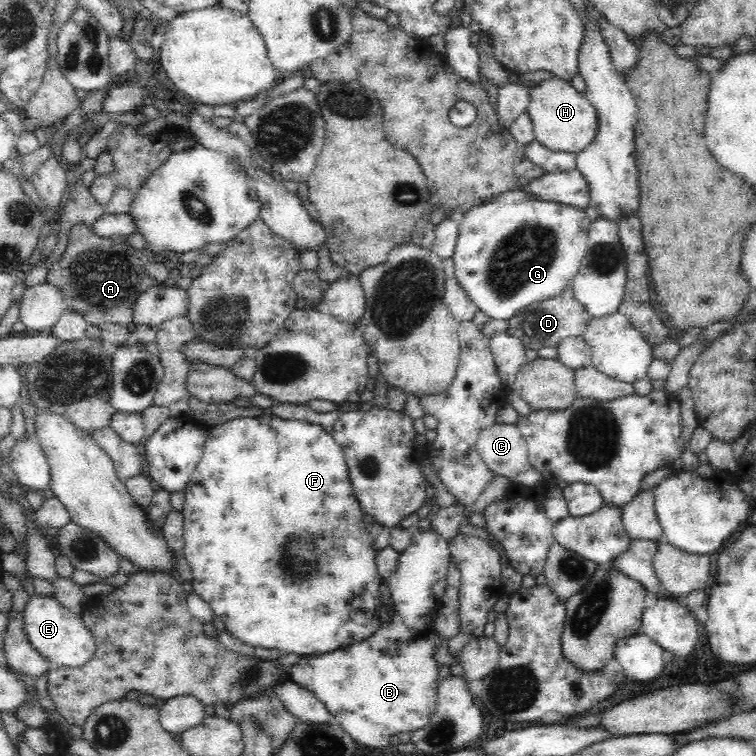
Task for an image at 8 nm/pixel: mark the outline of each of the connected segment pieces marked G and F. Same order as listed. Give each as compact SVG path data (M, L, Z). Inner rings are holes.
M523 190L502 192L467 210L459 223L457 243L452 256L456 280L466 289L478 311L494 320L509 321L521 308L560 296L562 290L570 286L587 251L590 225L585 209L549 203L525 194Z
M262 414L262 415L260 415L260 416L259 416L259 417L236 417L236 418L235 418L235 419L232 419L232 420L229 420L229 421L228 421L228 422L225 422L225 423L224 423L224 424L219 424L219 425L218 425L218 426L215 426L215 427L211 427L211 428L209 428L209 429L207 429L207 431L208 431L208 433L207 433L207 439L206 439L206 442L205 442L205 445L204 445L204 448L203 448L203 455L202 455L202 458L200 458L200 462L198 462L198 466L196 466L196 470L194 470L194 472L193 472L193 473L192 473L192 476L191 476L191 478L190 478L190 480L189 480L189 481L188 481L188 484L187 484L187 485L186 485L186 488L185 488L185 489L184 489L184 490L183 490L183 491L184 491L184 492L185 492L185 504L184 504L184 509L183 509L183 510L182 510L182 511L181 511L181 514L182 514L182 517L183 517L183 520L184 520L184 526L183 526L183 540L184 540L184 543L185 543L185 544L184 544L184 547L183 547L183 548L182 548L182 551L181 551L181 552L180 552L180 553L181 553L181 555L182 555L182 556L183 556L183 557L184 557L184 558L185 558L185 560L186 560L186 561L187 561L187 562L188 562L188 565L189 565L189 566L190 566L190 568L192 568L192 575L193 575L193 578L192 578L192 579L191 579L191 581L190 581L190 582L191 582L191 584L192 584L192 585L193 585L193 590L194 590L194 591L195 591L195 592L196 592L196 594L198 594L198 596L200 596L200 598L202 598L202 600L205 600L205 601L206 601L206 602L208 602L208 604L210 604L210 608L211 608L211 609L212 609L212 612L214 612L214 614L216 614L216 616L218 616L218 618L220 618L220 620L222 620L222 623L223 623L223 624L224 624L224 625L225 625L225 624L226 624L226 627L225 627L225 628L226 628L226 631L227 631L227 632L228 632L228 633L230 633L230 634L232 634L232 635L233 635L233 636L234 636L234 637L235 637L235 638L237 638L237 639L240 639L240 641L242 641L242 643L244 643L244 644L246 644L246 645L247 645L247 646L250 646L250 647L261 647L261 648L265 648L265 649L278 649L278 650L279 650L279 651L280 651L280 652L281 652L281 653L285 653L285 654L290 654L290 652L292 652L292 654L298 654L298 656L300 656L300 657L304 657L304 656L306 656L306 657L311 657L311 656L314 656L314 655L321 655L321 654L324 654L324 653L327 653L327 652L332 652L332 651L335 651L335 650L336 650L336 649L340 649L340 648L350 648L350 646L352 646L352 644L354 644L354 642L357 642L357 641L362 641L362 640L366 640L366 638L369 638L369 637L370 637L370 636L372 636L372 634L373 634L373 633L374 633L374 632L376 632L376 629L377 629L377 628L380 628L380 623L381 623L381 622L380 622L380 618L381 618L381 617L380 617L380 608L382 608L382 599L381 599L381 597L380 597L380 584L381 584L381 582L382 582L382 581L383 581L383 580L382 580L382 579L381 579L381 577L380 577L380 574L379 574L379 573L378 573L378 570L377 570L377 566L376 566L376 564L375 564L375 556L376 556L376 555L377 555L377 550L376 550L376 549L375 549L375 548L374 548L374 547L373 547L373 541L372 541L372 536L369 536L369 526L370 526L370 523L371 523L371 521L370 521L370 519L369 519L369 518L367 518L367 517L366 517L366 515L365 515L365 513L364 513L364 512L363 512L363 511L362 511L362 510L361 510L361 507L360 507L360 506L359 506L359 502L358 502L358 501L356 501L356 496L354 496L354 495L353 495L353 488L352 488L352 485L351 485L351 483L350 483L350 482L349 482L349 474L348 474L348 467L347 467L347 464L346 464L346 459L345 459L345 458L344 458L344 455L343 455L343 452L342 452L342 449L341 449L341 446L340 446L340 445L339 445L339 444L338 444L338 443L337 443L337 442L336 442L336 441L335 441L335 440L334 440L334 439L333 439L333 438L332 438L332 435L330 435L330 434L328 434L328 433L327 433L327 432L326 432L326 431L325 431L325 430L324 430L324 429L323 429L323 428L322 428L322 427L321 427L321 426L320 426L320 425L316 425L316 424L310 424L310 423L308 423L308 422L307 422L307 421L300 421L300 420L284 420L284 419L282 419L282 418L280 418L280 417L277 417L277 416L274 416L274 415L270 415L270 416L267 416L267 415L263 415L263 414ZM280 544L288 544L288 550L290 550L290 552L292 552L292 554L294 554L294 548L296 548L296 544L300 544L300 548L298 548L298 550L296 550L296 568L294 568L294 564L292 564L292 558L286 558L286 562L288 562L288 568L290 568L290 570L294 570L294 572L306 572L306 570L312 570L312 568L318 568L318 562L316 562L316 554L318 554L318 552L316 552L316 548L322 548L322 550L320 550L320 552L322 552L322 554L324 554L324 556L326 556L326 568L324 568L324 572L320 572L320 576L312 576L312 580L300 580L300 582L298 582L298 580L292 580L292 576L296 576L296 574L288 574L288 572L280 572Z

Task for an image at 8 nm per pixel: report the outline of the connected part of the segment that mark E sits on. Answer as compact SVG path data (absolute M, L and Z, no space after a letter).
M32 595L21 612L21 622L25 636L28 637L32 648L54 664L76 667L83 665L92 658L96 650L96 642L89 632L81 617L73 613L73 610L60 604L53 596Z

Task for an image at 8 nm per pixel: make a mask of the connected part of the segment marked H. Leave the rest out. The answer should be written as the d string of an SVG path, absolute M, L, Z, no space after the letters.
M552 78L529 88L531 101L526 112L532 121L535 140L553 152L568 152L580 155L596 138L598 115L587 97L578 93L570 81Z

